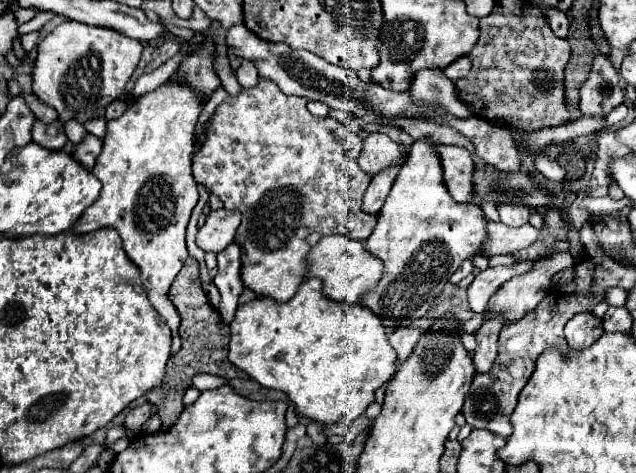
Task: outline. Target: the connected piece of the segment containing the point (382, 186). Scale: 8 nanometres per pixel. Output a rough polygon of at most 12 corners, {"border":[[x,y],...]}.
{"border":[[398,167],[376,175],[364,195],[364,211],[378,215]]}

